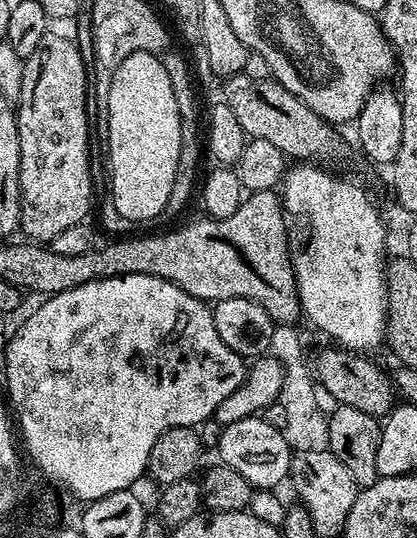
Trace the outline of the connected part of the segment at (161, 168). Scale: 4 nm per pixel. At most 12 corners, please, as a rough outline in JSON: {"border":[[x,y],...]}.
{"border":[[148,51],[109,85],[109,200],[143,225],[168,210],[181,117]]}

